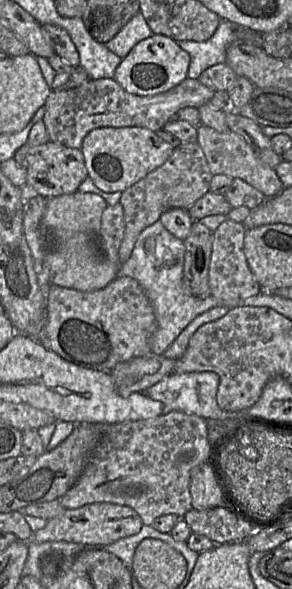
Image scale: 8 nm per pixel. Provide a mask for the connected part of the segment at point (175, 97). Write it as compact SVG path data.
M114 78L90 79L72 89L52 89L44 107L43 122L50 140L70 148L80 149L83 139L93 129L100 127L144 127L157 132L180 109L199 108L208 103L215 91L199 79L186 78L168 91L153 96L128 93Z

